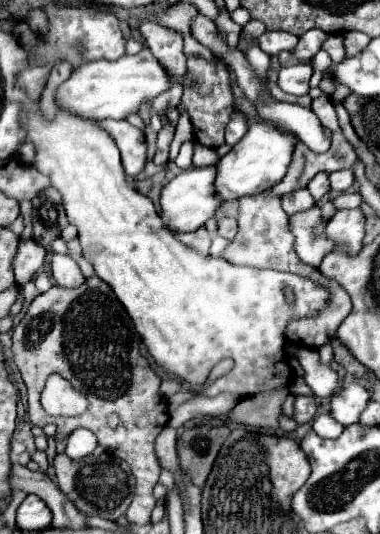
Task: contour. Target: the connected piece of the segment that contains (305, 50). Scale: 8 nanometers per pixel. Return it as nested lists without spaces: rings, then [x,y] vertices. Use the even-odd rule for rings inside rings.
[[[318,28],[308,30],[304,36],[300,36],[300,42],[298,42],[296,50],[292,52],[294,60],[298,60],[298,62],[310,60],[320,50],[320,46],[326,38],[328,38],[328,32],[324,32],[324,30],[318,30]]]

